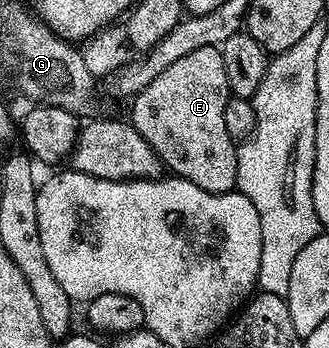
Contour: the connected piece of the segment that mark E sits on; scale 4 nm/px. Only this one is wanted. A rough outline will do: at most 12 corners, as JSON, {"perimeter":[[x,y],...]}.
{"perimeter":[[197,48],[130,99],[172,175],[230,194],[237,143],[222,49]]}

